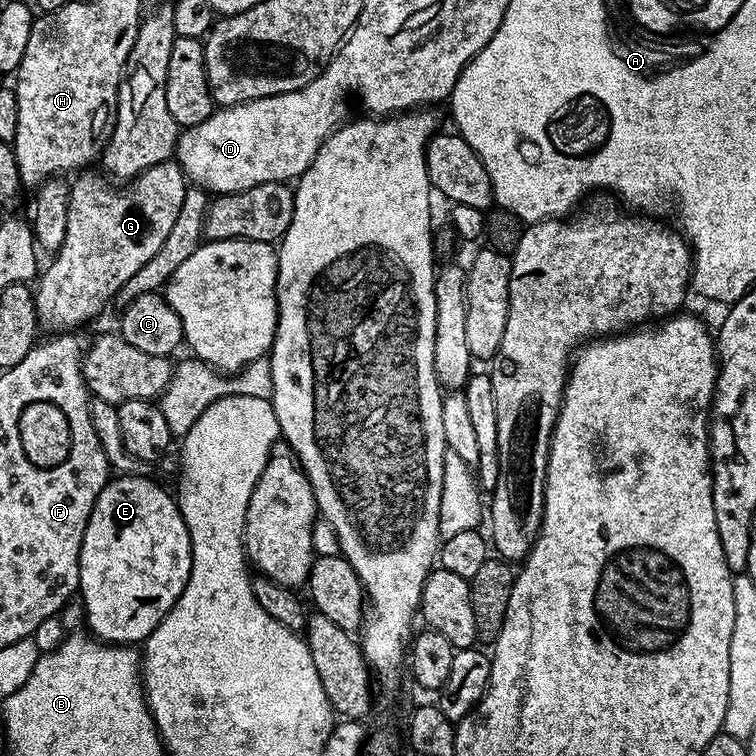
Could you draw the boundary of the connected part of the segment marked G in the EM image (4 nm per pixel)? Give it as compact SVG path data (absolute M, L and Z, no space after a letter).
M175 159L150 166L140 173L131 181L132 189L129 192L124 186L111 188L107 175L92 171L81 171L75 177L77 180L71 181L66 238L59 252L55 253L53 260L56 261L45 272L43 269L34 288L39 327L44 330L49 328L49 333L52 334L79 329L79 324L94 319L108 303L111 305L122 286L126 286L126 282L130 282L130 278L134 278L134 274L138 274L138 270L142 270L142 266L146 266L146 262L158 254L162 242L166 242L166 237L178 218L178 210L182 210L186 177Z

